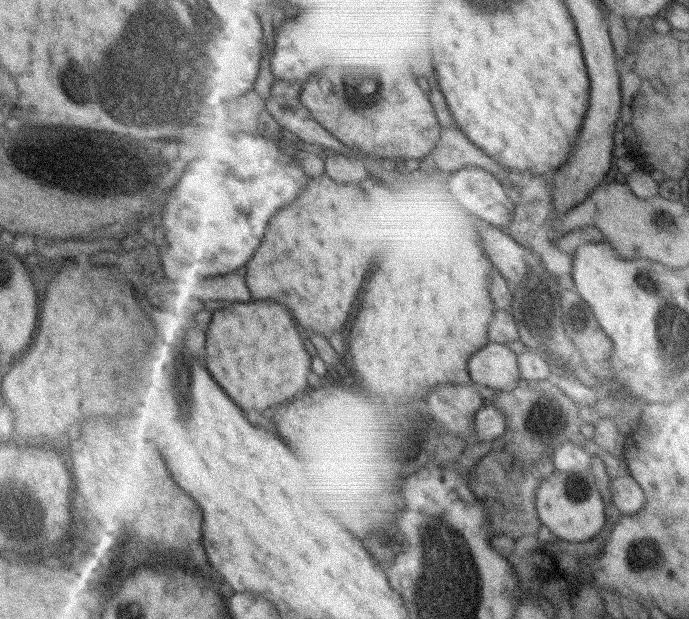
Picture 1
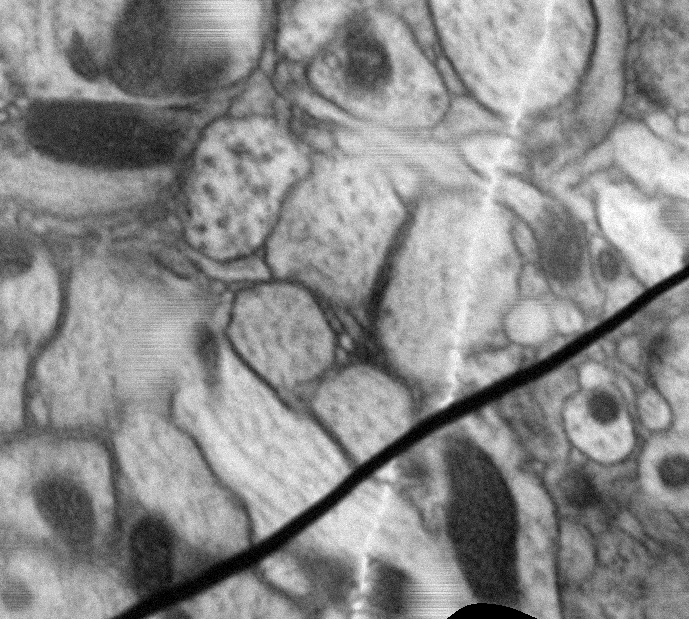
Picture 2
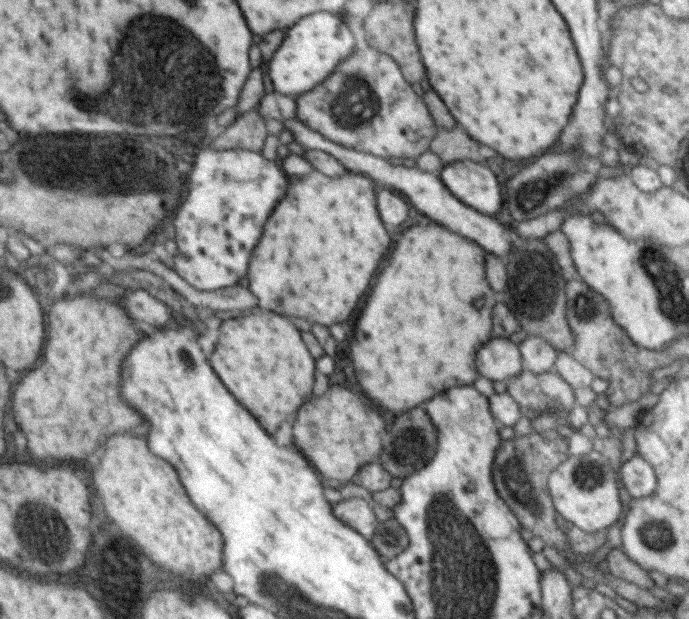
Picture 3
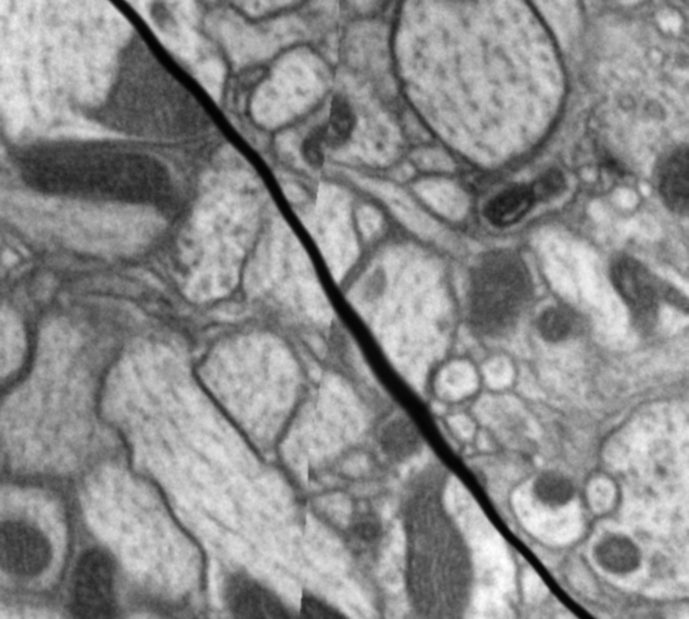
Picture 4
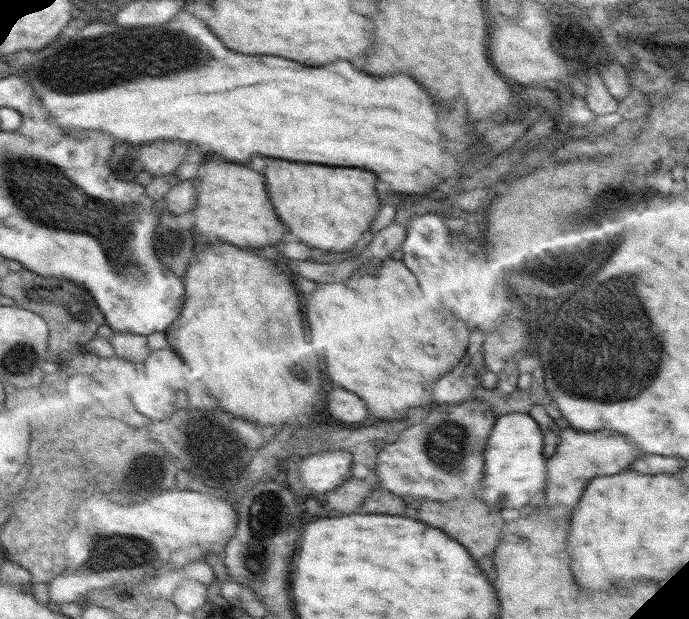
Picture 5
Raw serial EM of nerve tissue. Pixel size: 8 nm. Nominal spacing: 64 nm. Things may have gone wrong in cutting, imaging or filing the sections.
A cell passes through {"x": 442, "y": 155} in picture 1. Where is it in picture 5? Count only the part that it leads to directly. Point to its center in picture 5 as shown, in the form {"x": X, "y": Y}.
{"x": 345, "y": 498}

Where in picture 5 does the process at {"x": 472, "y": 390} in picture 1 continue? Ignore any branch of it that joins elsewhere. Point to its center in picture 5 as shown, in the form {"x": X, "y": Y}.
{"x": 8, "y": 185}

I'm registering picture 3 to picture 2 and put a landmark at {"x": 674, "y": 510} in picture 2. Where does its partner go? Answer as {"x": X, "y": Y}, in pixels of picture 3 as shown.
{"x": 656, "y": 576}

